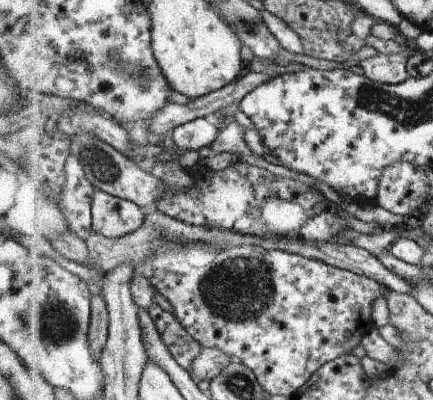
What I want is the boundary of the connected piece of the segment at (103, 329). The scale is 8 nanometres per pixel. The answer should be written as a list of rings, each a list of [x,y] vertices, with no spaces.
[[[92,296],[92,316],[90,316],[89,343],[93,355],[100,360],[109,337],[110,313],[107,301]]]

